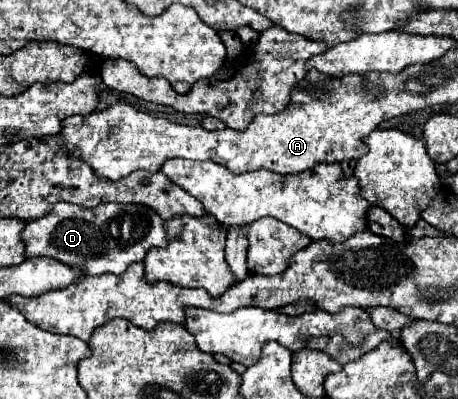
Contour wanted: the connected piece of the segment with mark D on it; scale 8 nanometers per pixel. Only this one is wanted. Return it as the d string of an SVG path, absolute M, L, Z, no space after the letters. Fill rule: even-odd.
M58 202L50 214L24 226L24 258L54 258L90 276L104 272L122 274L132 262L142 262L150 248L168 246L164 224L164 218L142 204L100 204L96 208L84 208Z

